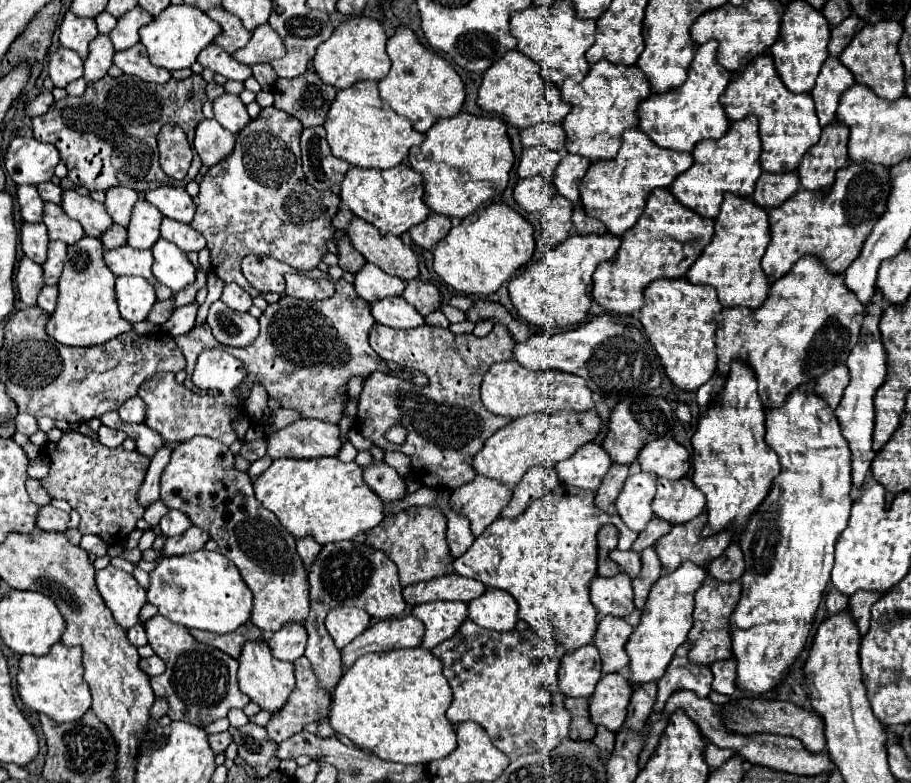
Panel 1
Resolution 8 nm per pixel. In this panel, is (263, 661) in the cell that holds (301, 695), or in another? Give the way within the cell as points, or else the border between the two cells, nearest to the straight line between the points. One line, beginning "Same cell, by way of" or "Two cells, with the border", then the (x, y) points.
Two cells, with the border (272, 714), (283, 707), (284, 702), (287, 702), (288, 696), (295, 688), (294, 664)

